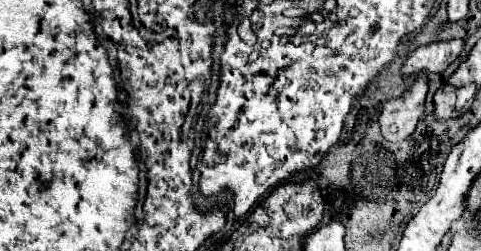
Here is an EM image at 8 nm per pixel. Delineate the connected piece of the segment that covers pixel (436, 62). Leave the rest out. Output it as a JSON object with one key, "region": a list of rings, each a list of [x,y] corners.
{"region":[[[450,39],[450,41],[434,41],[420,45],[414,49],[404,67],[404,75],[418,75],[418,73],[442,73],[452,61],[458,59],[458,55],[464,51],[464,41],[462,39]]]}

